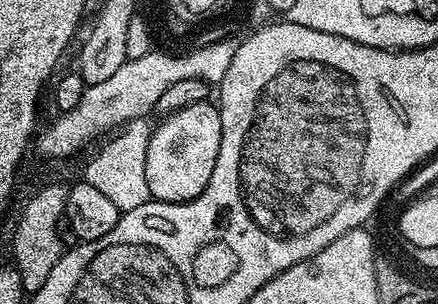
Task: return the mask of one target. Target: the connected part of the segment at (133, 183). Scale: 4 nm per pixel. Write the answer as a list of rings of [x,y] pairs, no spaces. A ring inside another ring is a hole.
[[[147,118],[129,119],[88,163],[86,182],[94,185],[94,189],[100,190],[105,197],[110,197],[122,213],[138,209],[138,205],[146,205],[152,199],[150,185],[146,185],[146,149],[154,127],[148,122]]]

